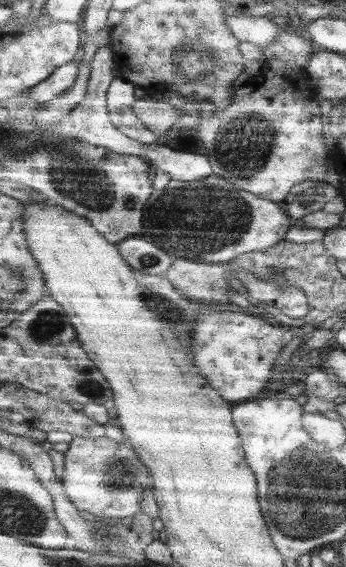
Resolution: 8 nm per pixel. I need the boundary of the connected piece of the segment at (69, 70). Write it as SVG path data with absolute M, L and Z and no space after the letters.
M70 62L70 64L62 65L53 72L49 79L43 80L36 87L32 87L30 97L38 103L48 103L56 98L60 98L64 92L70 88L76 78L78 78L80 62Z

